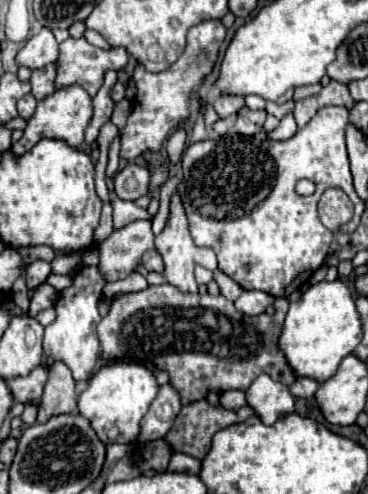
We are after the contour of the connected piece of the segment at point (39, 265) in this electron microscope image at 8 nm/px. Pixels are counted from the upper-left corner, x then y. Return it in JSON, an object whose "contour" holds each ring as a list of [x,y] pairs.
{"contour":[[[42,260],[32,262],[28,266],[28,288],[30,290],[38,288],[48,278],[48,274],[50,274],[50,264],[48,262],[42,262]]]}

